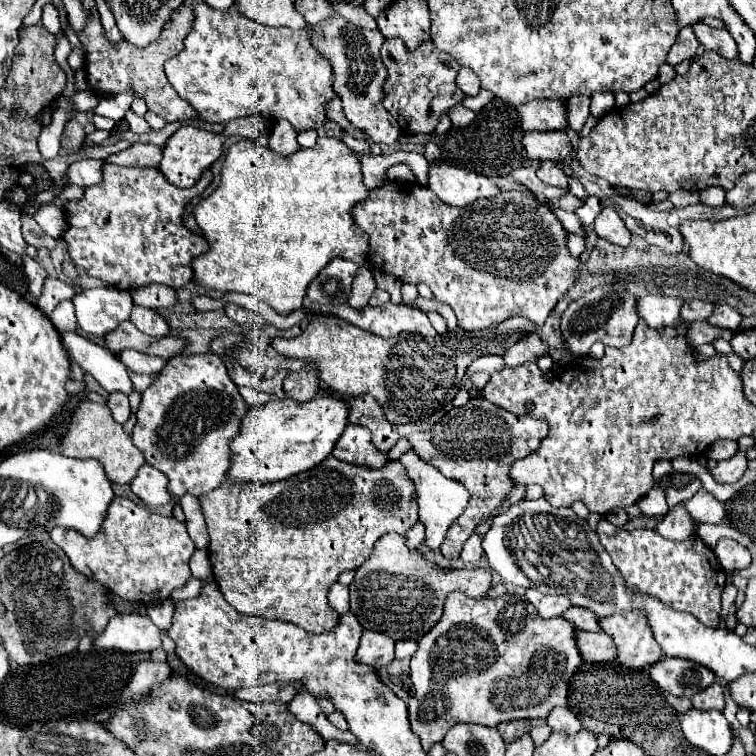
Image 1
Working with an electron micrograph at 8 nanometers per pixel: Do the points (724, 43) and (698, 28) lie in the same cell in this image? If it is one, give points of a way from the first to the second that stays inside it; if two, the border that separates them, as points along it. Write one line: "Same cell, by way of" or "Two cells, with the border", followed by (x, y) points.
Same cell, by way of (713, 41)

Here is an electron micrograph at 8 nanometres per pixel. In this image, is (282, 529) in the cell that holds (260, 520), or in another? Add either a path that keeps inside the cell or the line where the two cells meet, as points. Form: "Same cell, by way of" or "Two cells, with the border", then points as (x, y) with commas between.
Same cell, by way of (269, 526)

